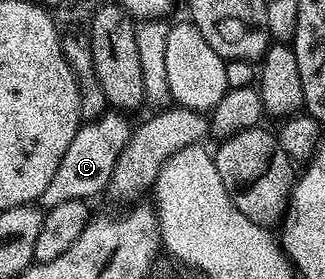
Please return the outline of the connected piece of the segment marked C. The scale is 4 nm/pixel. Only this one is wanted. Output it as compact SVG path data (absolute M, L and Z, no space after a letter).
M108 112L96 120L81 125L43 194L42 202L47 209L56 208L66 201L86 200L89 199L88 196L103 193L107 189L118 154L128 144L132 133L125 120L127 119L119 113Z

